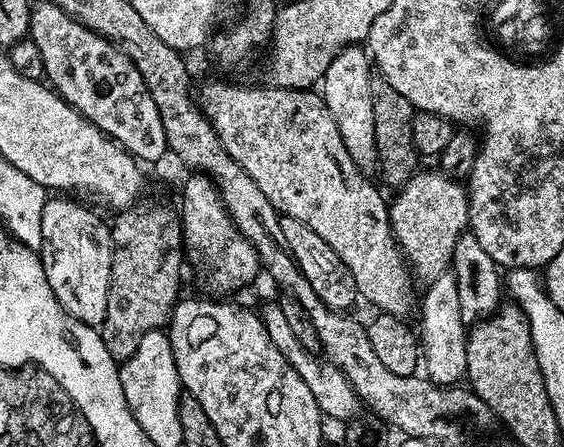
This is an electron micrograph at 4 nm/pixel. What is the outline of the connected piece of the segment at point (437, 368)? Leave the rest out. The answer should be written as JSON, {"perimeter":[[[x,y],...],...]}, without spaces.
{"perimeter":[[[453,272],[441,273],[436,280],[429,282],[425,289],[426,294],[423,297],[421,294],[420,297],[420,313],[422,309],[420,357],[424,362],[424,373],[432,383],[454,387],[466,375],[468,325],[460,315],[460,295],[456,291]]]}

